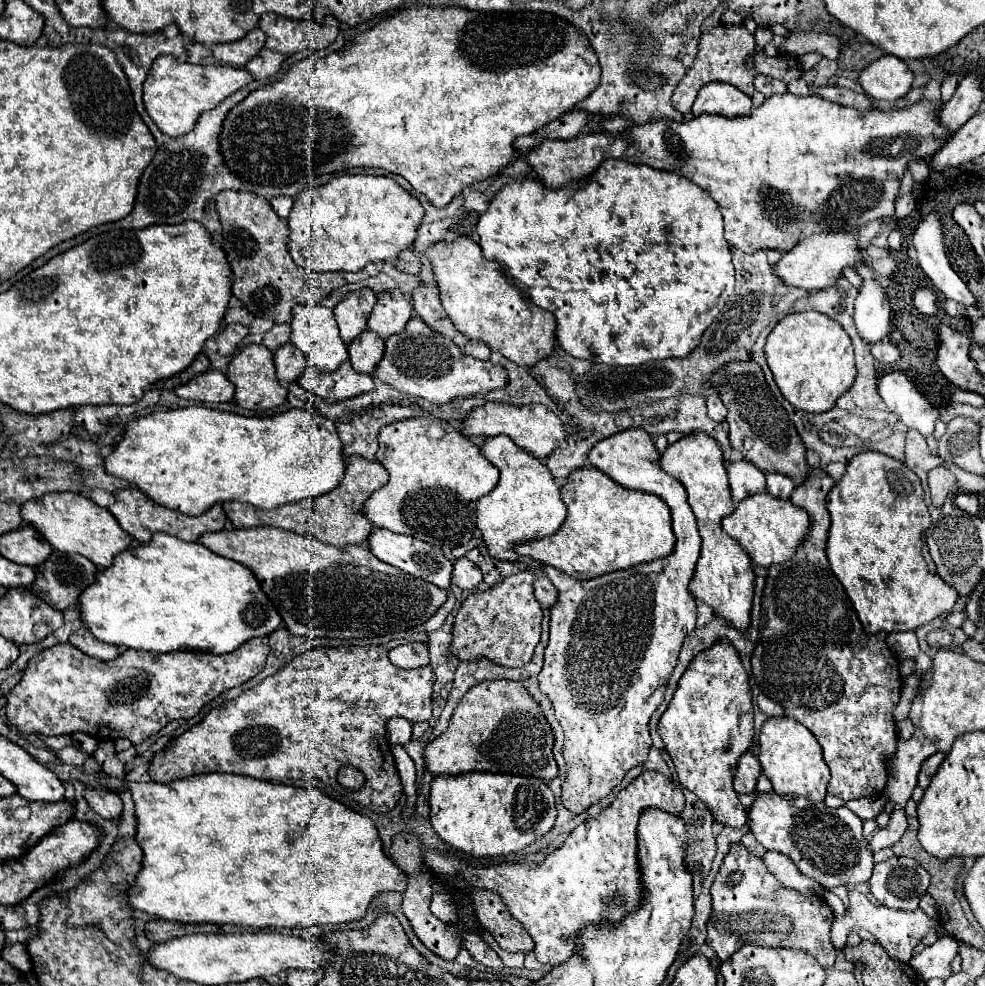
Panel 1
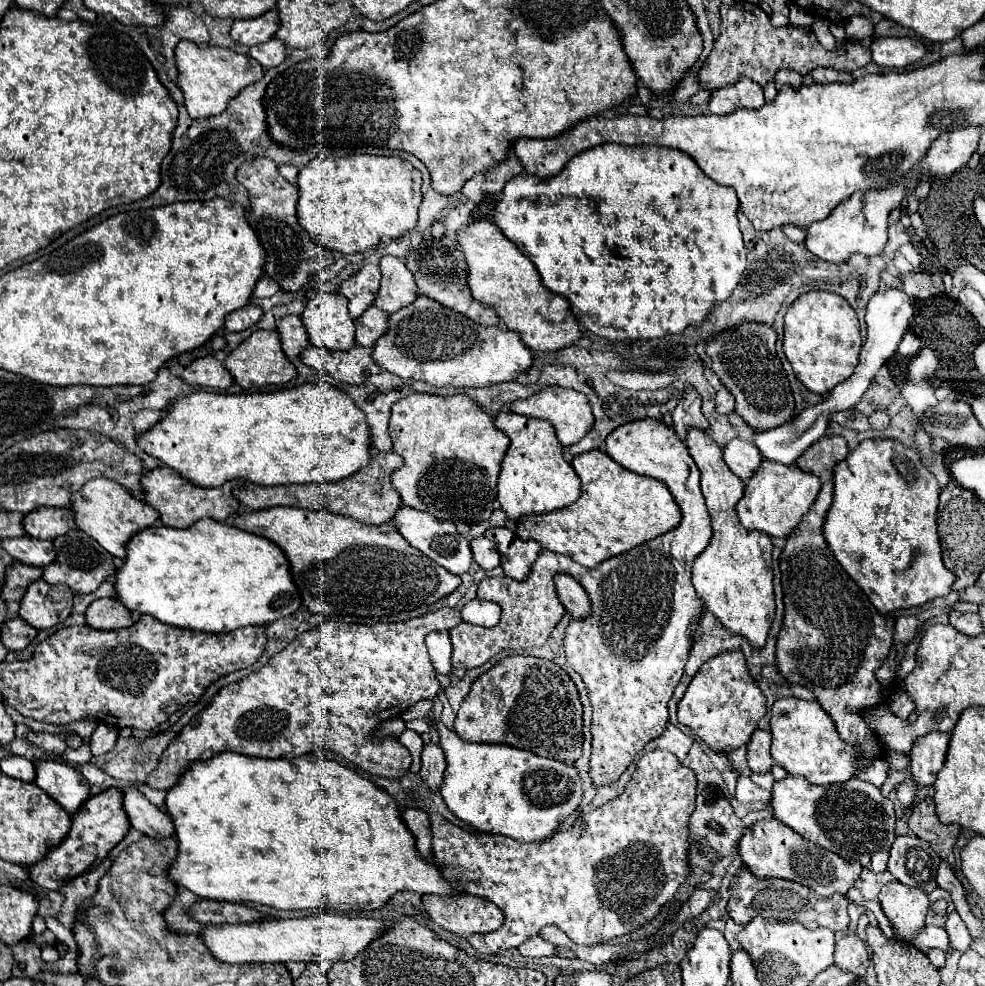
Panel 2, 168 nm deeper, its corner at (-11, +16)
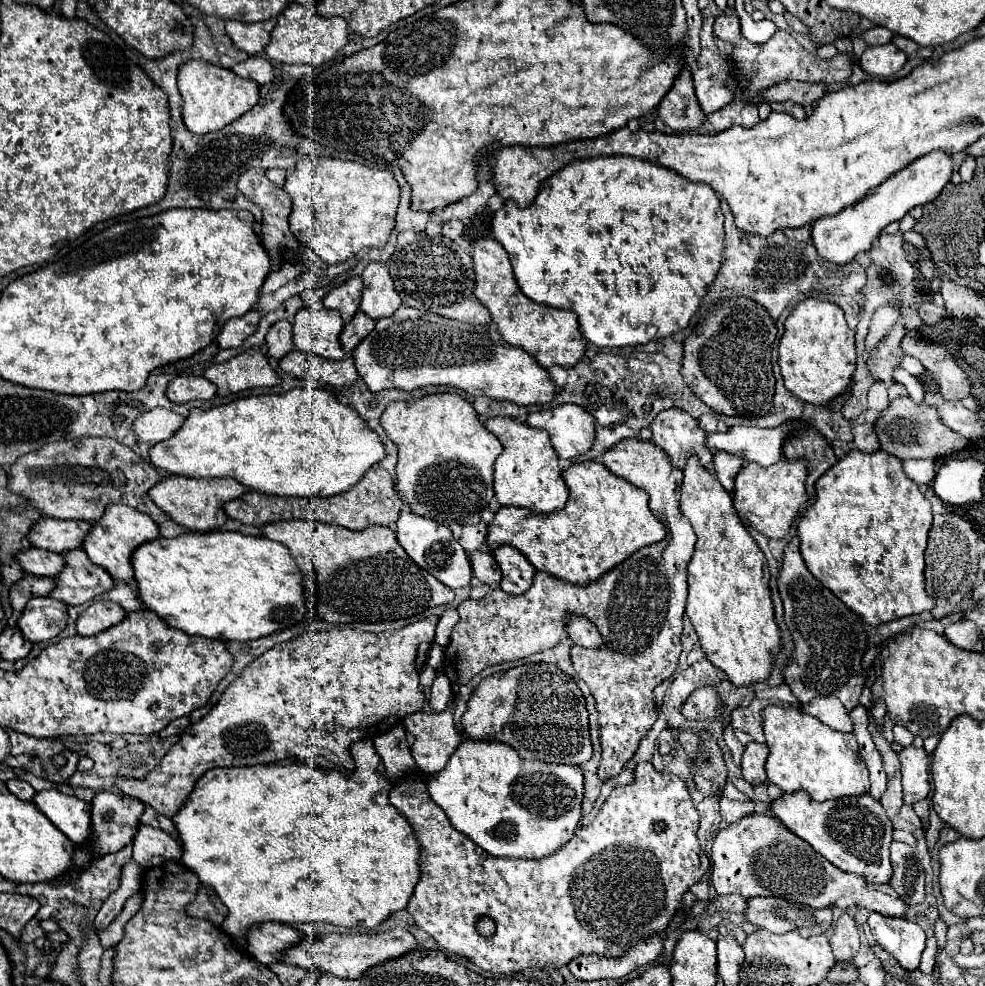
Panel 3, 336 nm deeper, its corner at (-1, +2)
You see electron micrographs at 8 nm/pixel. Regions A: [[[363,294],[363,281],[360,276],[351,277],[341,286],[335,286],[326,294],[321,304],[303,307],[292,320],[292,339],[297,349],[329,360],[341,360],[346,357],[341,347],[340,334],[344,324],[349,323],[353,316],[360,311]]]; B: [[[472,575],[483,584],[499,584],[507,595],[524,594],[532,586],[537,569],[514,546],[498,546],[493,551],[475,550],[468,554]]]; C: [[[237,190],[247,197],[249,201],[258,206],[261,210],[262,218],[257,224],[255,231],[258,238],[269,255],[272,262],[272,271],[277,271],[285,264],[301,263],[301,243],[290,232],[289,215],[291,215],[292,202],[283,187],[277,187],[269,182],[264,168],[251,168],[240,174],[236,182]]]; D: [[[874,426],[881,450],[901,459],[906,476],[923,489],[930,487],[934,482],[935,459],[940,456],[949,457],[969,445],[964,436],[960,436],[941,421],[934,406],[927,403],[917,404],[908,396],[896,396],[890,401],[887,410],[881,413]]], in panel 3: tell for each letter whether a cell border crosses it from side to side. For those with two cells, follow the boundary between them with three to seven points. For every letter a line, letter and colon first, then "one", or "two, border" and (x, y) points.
A: two, border (321, 304), (335, 309), (344, 323)
B: two, border (492, 551), (491, 553), (501, 574), (499, 583)
C: one
D: two, border (901, 460), (907, 458), (932, 458), (934, 460)

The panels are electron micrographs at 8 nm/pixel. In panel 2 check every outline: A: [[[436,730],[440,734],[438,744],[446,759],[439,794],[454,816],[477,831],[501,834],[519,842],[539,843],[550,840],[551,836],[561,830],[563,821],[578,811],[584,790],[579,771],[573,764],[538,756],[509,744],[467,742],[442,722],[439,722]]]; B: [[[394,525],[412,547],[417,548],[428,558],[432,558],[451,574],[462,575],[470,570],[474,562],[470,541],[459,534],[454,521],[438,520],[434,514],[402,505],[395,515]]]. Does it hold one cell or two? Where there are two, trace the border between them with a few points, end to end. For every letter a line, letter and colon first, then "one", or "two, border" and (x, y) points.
A: one
B: one

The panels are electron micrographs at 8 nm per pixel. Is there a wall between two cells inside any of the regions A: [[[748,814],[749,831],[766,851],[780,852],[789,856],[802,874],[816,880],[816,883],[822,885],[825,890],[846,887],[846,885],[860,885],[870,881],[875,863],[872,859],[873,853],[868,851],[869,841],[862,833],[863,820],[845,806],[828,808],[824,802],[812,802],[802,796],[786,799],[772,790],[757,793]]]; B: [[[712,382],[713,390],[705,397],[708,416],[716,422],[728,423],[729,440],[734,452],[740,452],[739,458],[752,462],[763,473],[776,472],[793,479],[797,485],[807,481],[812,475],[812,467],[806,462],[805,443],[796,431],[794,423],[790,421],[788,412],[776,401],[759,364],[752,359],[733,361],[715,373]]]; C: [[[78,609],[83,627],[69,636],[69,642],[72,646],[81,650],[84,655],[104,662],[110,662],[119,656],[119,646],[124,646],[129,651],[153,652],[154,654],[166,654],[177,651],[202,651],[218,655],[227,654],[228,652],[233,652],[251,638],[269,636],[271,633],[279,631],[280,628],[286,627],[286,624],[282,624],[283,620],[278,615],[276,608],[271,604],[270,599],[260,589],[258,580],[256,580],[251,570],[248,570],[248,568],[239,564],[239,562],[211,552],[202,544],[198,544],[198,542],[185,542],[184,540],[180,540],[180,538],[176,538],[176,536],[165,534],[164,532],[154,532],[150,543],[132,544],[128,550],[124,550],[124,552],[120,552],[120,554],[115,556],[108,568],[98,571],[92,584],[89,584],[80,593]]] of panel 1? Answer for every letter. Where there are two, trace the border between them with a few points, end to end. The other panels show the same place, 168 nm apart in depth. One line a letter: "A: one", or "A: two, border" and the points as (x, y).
A: one
B: two, border (713, 390), (717, 392), (725, 406), (725, 420)
C: two, border (83, 627), (97, 639), (112, 643), (117, 647)

